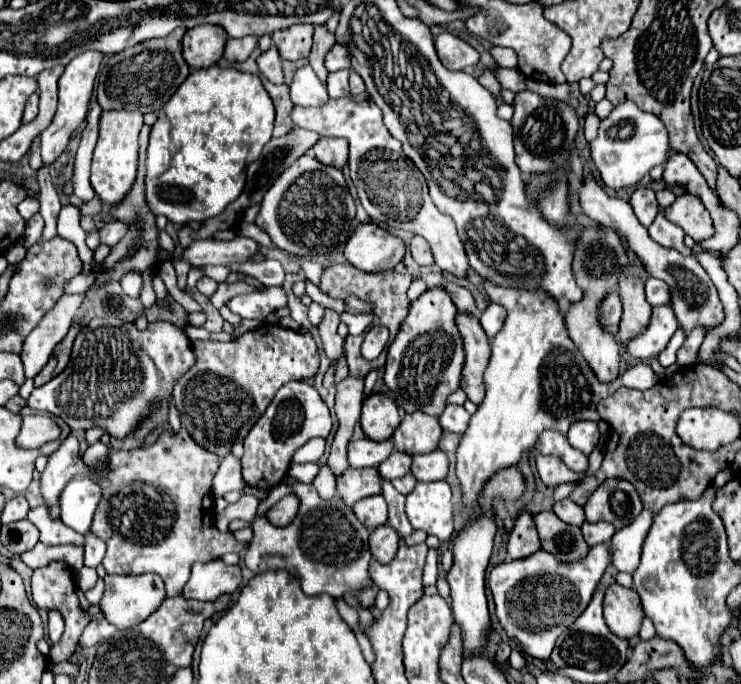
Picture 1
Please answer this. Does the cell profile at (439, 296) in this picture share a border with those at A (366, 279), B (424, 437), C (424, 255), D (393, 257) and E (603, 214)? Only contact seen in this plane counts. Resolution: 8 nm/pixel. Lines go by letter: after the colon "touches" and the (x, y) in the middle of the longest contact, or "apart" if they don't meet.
A: touches (400, 325)
B: touches (423, 412)
C: apart
D: apart
E: apart

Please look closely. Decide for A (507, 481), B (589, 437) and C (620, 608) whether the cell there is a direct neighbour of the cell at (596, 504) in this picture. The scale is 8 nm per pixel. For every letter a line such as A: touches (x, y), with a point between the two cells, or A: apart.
A: apart
B: apart
C: apart

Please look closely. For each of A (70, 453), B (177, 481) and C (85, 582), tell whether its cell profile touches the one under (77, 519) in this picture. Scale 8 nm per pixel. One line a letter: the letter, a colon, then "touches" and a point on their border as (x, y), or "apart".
A: touches (62, 491)
B: touches (96, 509)
C: apart

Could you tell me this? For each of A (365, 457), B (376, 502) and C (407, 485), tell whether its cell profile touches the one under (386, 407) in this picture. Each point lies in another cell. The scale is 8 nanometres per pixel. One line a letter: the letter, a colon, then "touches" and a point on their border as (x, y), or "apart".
A: touches (377, 440)
B: apart
C: apart

